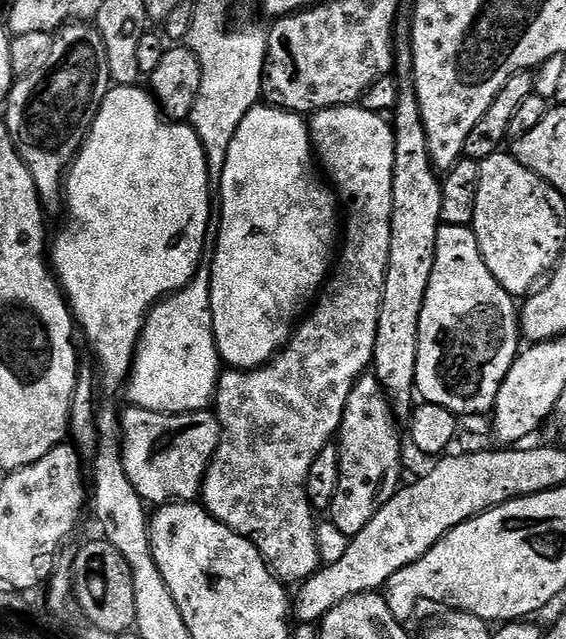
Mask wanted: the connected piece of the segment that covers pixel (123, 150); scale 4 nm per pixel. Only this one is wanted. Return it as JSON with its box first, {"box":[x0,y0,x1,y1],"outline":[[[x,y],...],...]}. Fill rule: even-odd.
{"box":[48,88,210,390],"outline":[[[112,88],[106,94],[106,99],[100,104],[96,121],[90,126],[81,150],[74,158],[74,163],[64,179],[64,215],[66,223],[58,235],[53,235],[52,245],[48,250],[48,262],[52,273],[69,305],[75,323],[80,327],[80,334],[90,341],[94,349],[93,361],[96,363],[96,374],[100,386],[106,390],[118,390],[127,385],[130,368],[134,365],[134,351],[138,349],[138,339],[146,323],[146,316],[163,298],[169,298],[177,290],[183,290],[194,280],[198,265],[204,260],[202,254],[206,250],[206,240],[209,235],[210,186],[208,164],[205,160],[204,148],[193,127],[189,124],[179,124],[167,121],[153,93],[143,88]]]}

